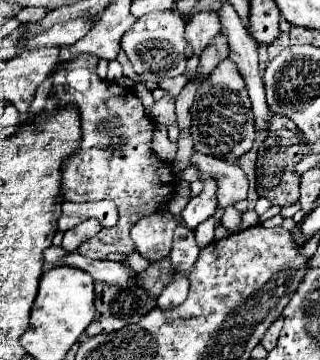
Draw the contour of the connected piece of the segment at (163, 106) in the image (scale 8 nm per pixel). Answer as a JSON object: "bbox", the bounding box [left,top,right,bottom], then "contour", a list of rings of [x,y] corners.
{"bbox":[153,92,177,126],"contour":[[[167,92],[161,100],[153,104],[153,120],[159,124],[175,124],[177,126],[177,114],[175,114],[175,98],[171,92]]]}

